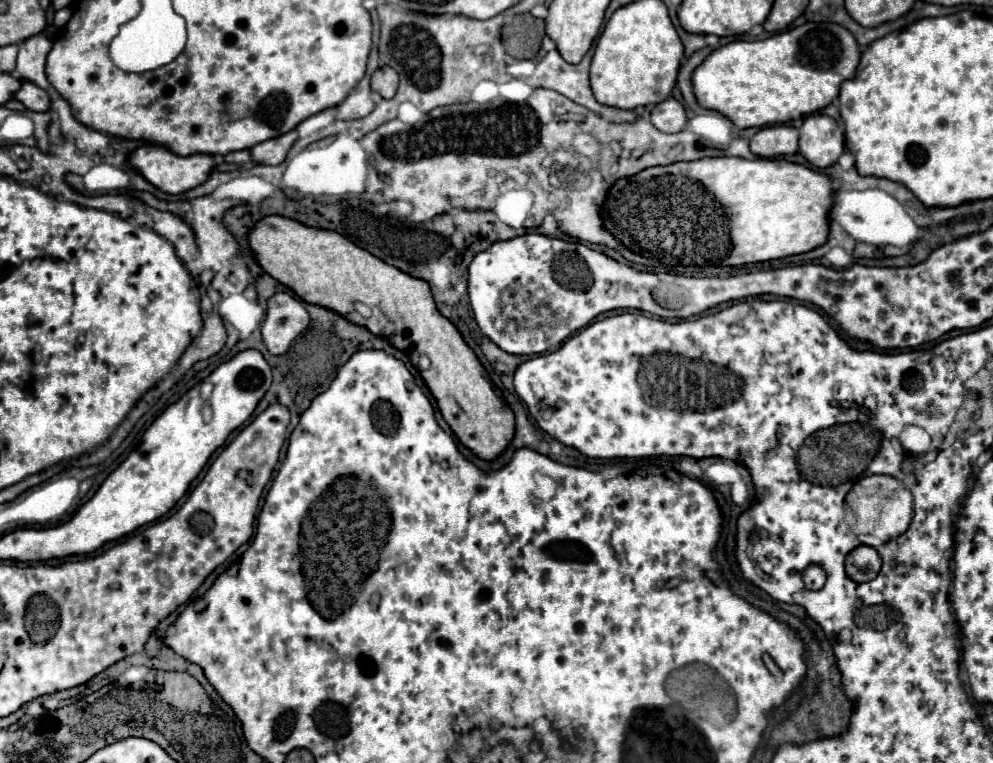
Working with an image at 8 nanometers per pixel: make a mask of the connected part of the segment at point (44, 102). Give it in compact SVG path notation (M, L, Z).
M22 82L22 88L16 92L16 100L20 100L28 110L46 112L50 108L50 96L40 86L32 82Z

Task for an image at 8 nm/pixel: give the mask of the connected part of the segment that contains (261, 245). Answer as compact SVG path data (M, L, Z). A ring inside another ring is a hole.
M278 214L260 218L248 234L248 244L250 244L250 250L254 252L260 268L264 268L264 272L268 272L280 284L294 290L296 296L300 296L304 302L330 308L330 310L342 314L348 322L360 324L360 326L368 328L372 334L386 338L398 350L402 350L402 352L406 350L412 364L418 364L420 358L426 356L430 360L430 366L428 366L428 370L420 372L426 386L430 388L432 396L436 398L438 408L440 408L444 420L448 422L448 426L454 430L456 438L466 448L470 448L478 458L496 460L506 450L506 446L514 438L514 414L504 404L504 400L498 396L484 366L480 364L480 360L476 358L472 348L462 340L456 326L436 310L434 298L430 294L430 286L424 280L404 274L402 270L372 256L368 250L358 248L356 244L352 244L348 238L344 238L342 234L338 234L334 230L308 228L292 218L278 216ZM358 302L370 306L372 316L360 316L356 312Z

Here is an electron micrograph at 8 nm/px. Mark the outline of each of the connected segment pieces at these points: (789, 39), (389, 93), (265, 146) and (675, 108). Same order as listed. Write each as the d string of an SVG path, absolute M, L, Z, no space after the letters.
M806 22L766 40L734 40L716 48L692 72L692 88L702 108L724 114L736 128L760 128L826 108L838 96L840 84L856 74L858 62L858 44L846 28L830 22Z
M382 66L372 74L372 90L376 90L382 98L392 98L398 88L398 72L392 66Z
M290 130L282 136L260 142L252 148L252 158L258 164L280 164L280 162L286 160L286 156L288 156L288 152L290 152L290 148L294 146L296 140L298 140L298 132Z
M668 98L656 106L652 106L652 112L650 112L650 120L652 124L660 130L660 132L680 132L684 130L686 126L686 112L684 112L684 106L674 100L674 98Z

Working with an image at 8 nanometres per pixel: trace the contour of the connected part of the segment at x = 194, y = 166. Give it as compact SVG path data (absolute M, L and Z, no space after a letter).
M146 144L140 146L132 156L130 156L130 164L142 172L142 176L154 184L156 188L160 188L166 194L182 194L190 188L196 188L198 184L202 184L204 180L208 180L208 176L212 174L214 168L214 156L210 154L192 154L192 156L178 156L174 152L170 152L166 146L158 146L158 144Z

